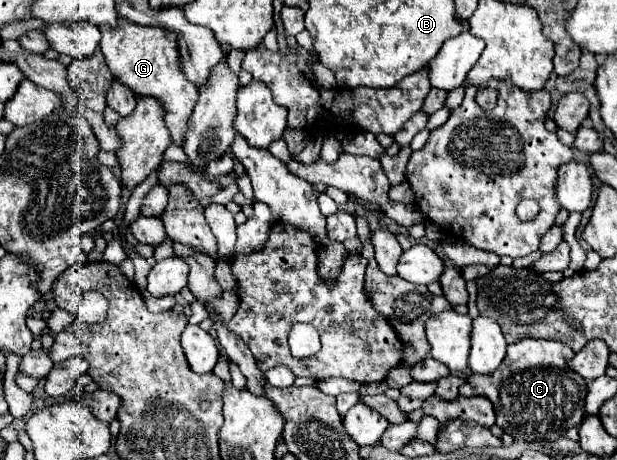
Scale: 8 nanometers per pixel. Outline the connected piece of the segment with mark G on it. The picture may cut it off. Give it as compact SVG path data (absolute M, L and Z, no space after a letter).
M120 19L116 27L100 27L100 33L100 49L114 79L132 89L138 97L148 95L158 99L164 109L164 123L172 135L172 143L182 147L188 129L188 117L198 101L198 87L188 81L180 69L176 35L160 27L144 27L124 19Z

